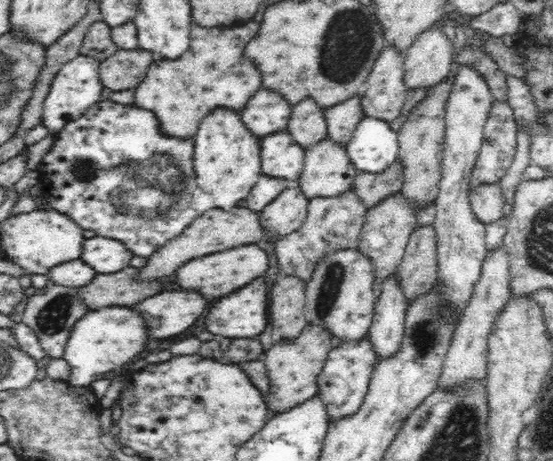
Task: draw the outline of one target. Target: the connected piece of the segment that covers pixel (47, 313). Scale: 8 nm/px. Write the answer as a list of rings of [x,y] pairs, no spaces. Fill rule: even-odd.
[[[48,281],[38,293],[32,294],[22,312],[22,323],[34,331],[43,351],[52,359],[63,359],[66,344],[71,336],[76,322],[86,315],[88,309],[83,305],[80,286],[64,286]]]

